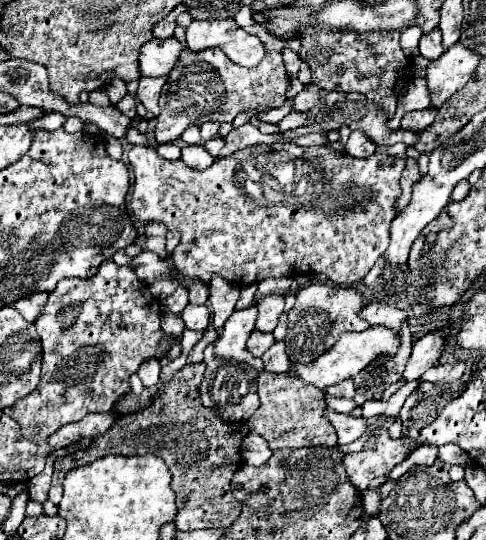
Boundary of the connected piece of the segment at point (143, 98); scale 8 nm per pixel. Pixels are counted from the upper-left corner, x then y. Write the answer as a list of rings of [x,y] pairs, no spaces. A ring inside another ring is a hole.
[[[140,77],[138,79],[138,101],[152,113],[158,115],[158,97],[162,91],[162,85],[166,83],[166,77],[160,79],[150,79],[150,77]]]

